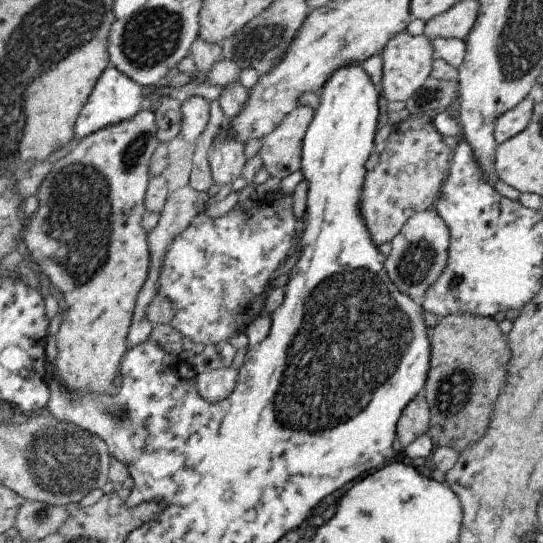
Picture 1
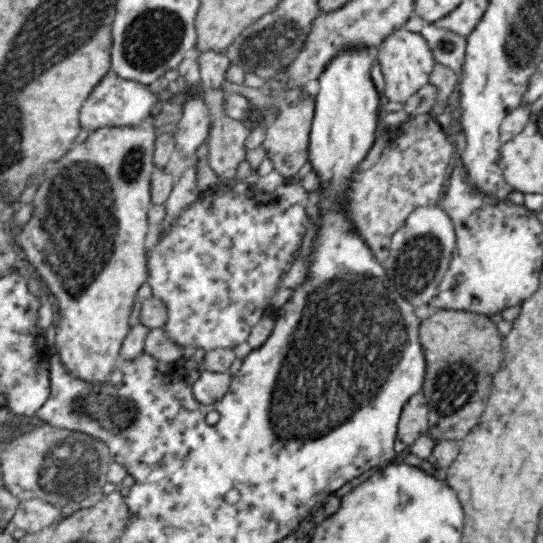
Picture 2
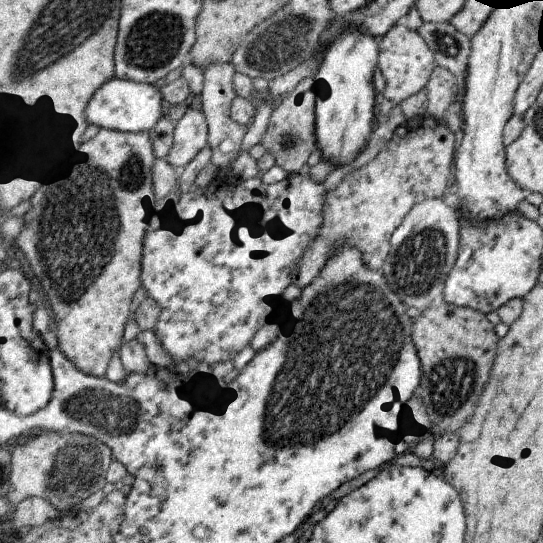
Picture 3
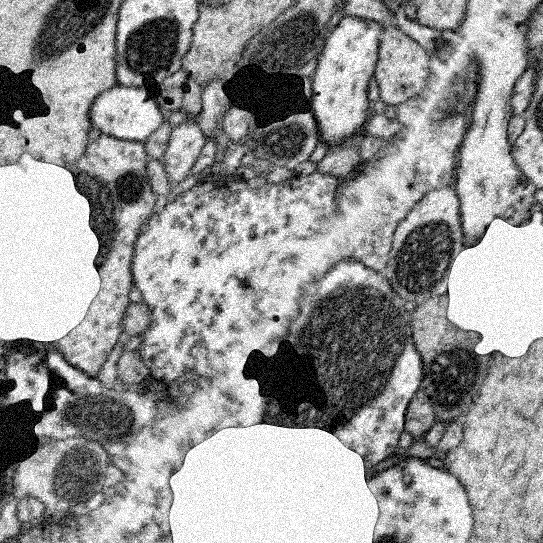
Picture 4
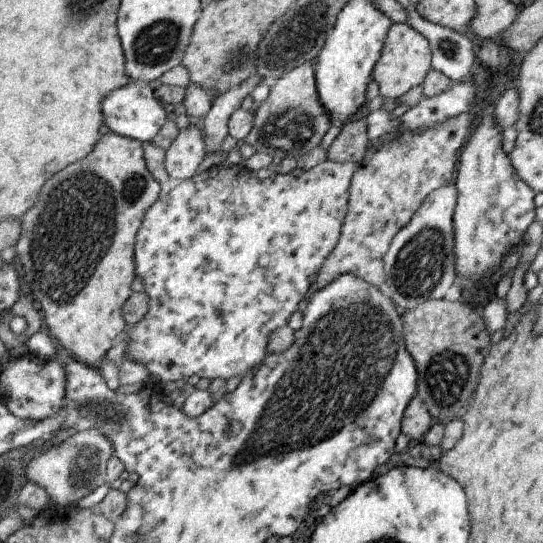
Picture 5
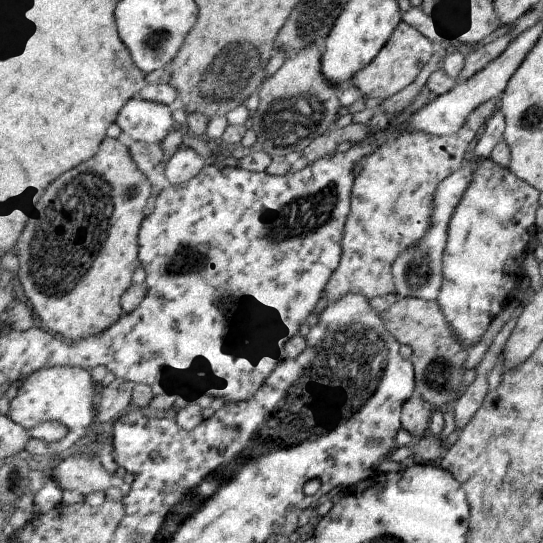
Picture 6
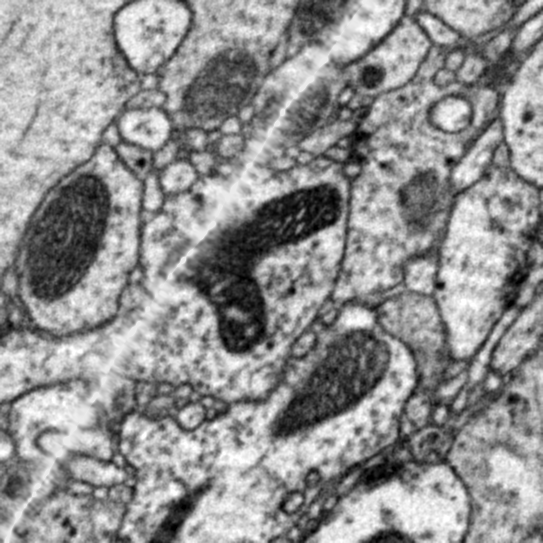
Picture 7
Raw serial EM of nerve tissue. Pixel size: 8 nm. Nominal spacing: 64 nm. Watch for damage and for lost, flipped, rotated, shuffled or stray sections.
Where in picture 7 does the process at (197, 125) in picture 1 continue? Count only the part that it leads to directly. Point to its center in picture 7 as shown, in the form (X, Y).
(179, 178)

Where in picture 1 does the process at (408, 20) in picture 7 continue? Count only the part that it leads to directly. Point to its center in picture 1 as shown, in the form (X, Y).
(408, 62)

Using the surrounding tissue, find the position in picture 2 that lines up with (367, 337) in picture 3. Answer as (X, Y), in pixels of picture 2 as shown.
(367, 337)

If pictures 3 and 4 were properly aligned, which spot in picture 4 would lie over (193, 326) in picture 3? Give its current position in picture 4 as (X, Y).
(189, 331)

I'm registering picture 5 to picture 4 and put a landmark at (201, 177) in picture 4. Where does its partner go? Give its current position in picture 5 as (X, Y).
(205, 172)

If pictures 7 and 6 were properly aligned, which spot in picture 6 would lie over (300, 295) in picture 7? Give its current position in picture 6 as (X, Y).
(297, 301)

